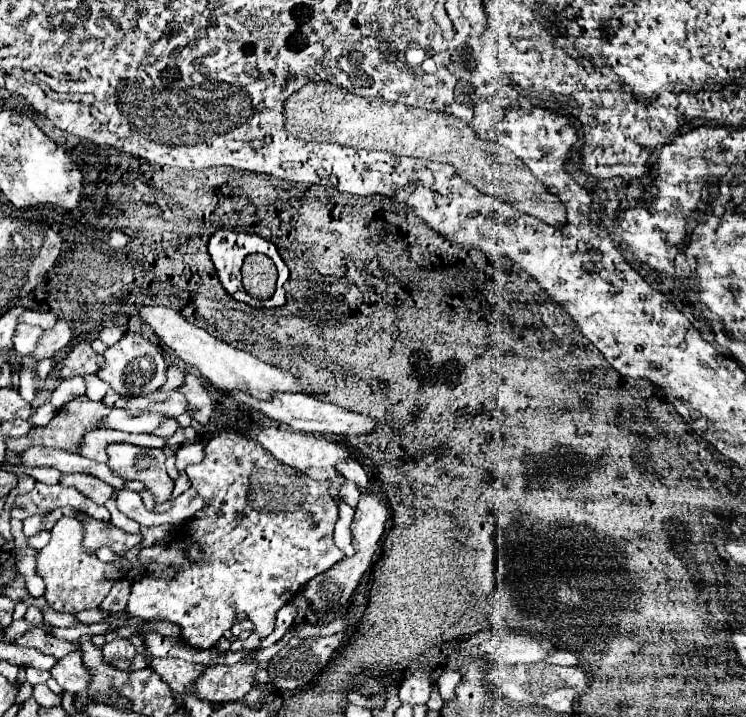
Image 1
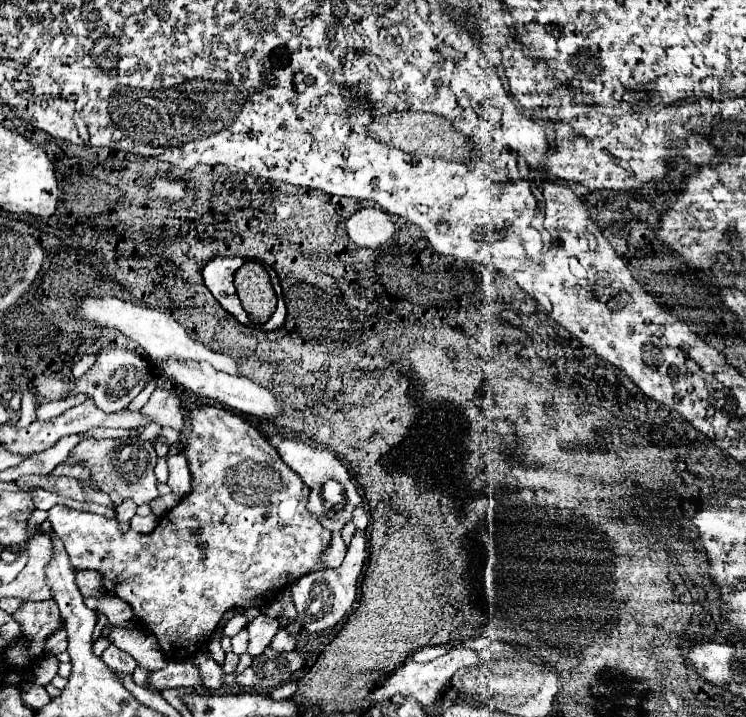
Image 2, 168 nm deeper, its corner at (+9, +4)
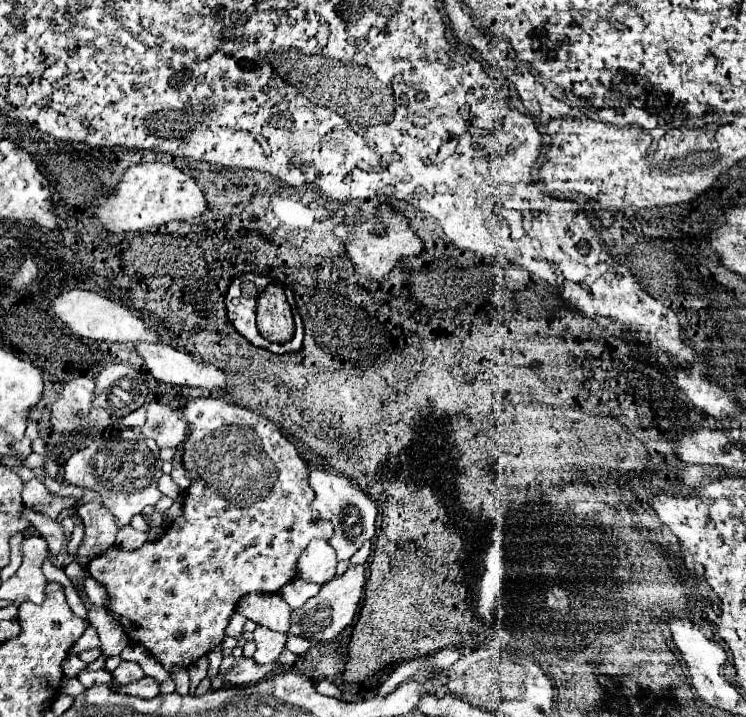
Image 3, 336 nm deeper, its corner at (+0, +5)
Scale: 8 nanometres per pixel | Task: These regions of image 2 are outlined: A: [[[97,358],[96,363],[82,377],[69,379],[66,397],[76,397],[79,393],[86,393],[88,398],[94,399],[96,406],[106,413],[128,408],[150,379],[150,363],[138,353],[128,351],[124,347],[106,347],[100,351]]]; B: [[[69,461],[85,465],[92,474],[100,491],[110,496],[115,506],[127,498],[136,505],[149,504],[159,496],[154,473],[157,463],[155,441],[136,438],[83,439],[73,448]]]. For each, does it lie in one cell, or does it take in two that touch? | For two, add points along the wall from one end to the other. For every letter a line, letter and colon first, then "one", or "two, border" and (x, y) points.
A: one
B: one

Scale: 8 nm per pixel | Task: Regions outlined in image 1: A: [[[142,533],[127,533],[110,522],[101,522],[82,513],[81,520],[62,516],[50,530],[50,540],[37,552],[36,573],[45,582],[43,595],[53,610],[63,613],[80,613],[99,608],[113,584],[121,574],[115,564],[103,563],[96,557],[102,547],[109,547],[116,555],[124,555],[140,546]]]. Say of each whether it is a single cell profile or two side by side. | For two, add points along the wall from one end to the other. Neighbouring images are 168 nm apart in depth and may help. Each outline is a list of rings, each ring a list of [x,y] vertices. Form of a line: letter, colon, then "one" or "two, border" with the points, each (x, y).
A: two, border (80, 521), (83, 534), (81, 544), (86, 550), (95, 554)

